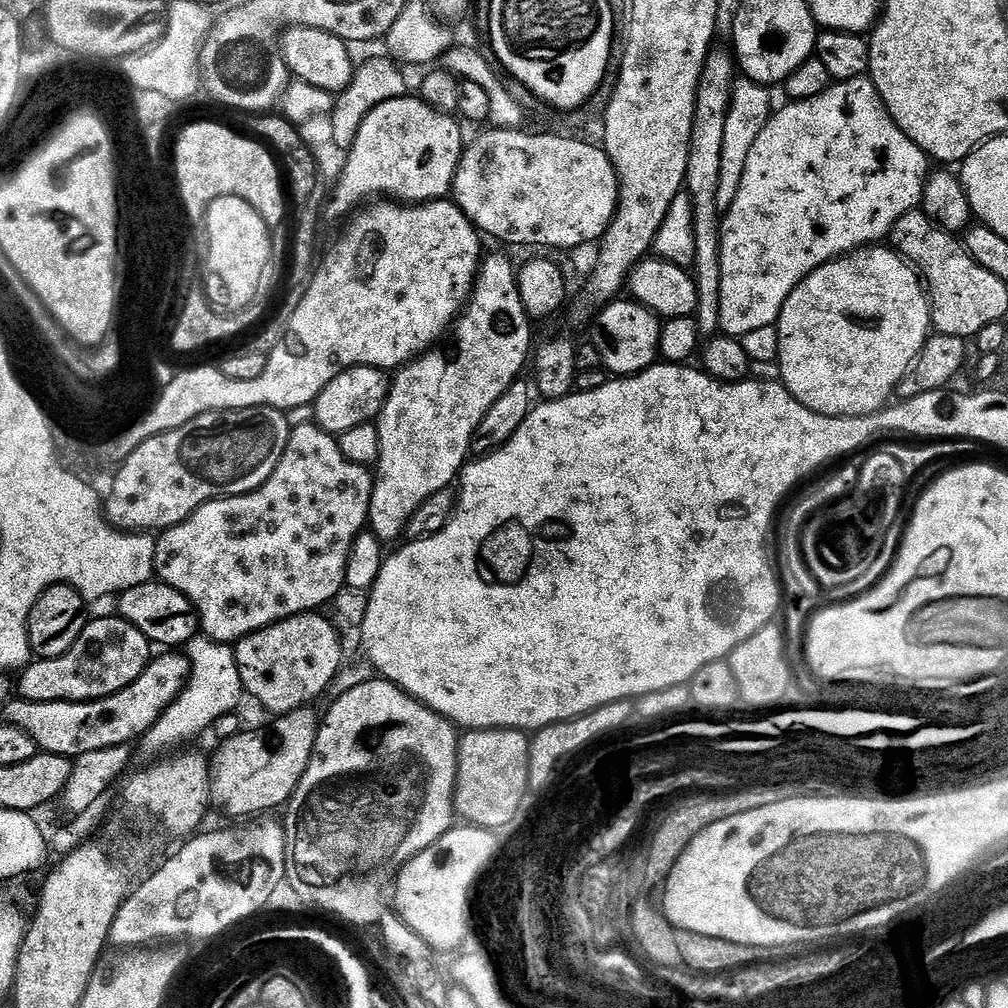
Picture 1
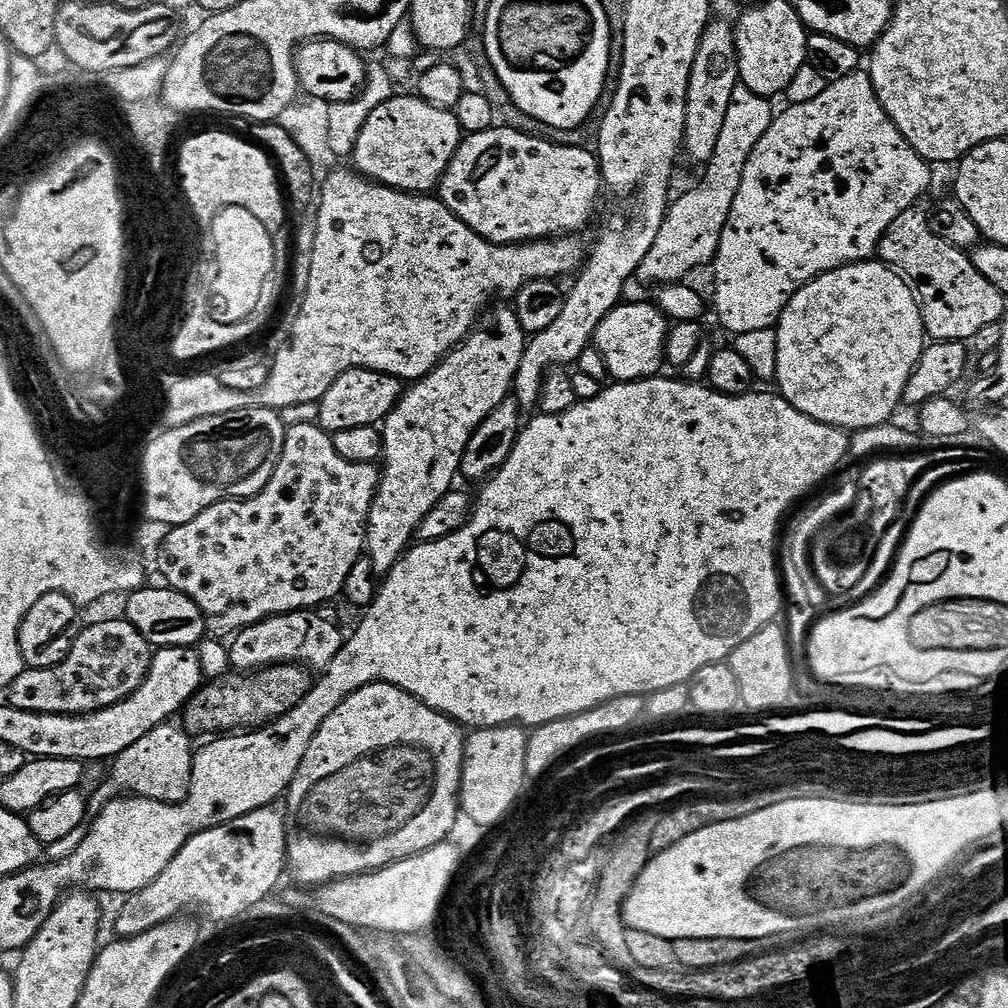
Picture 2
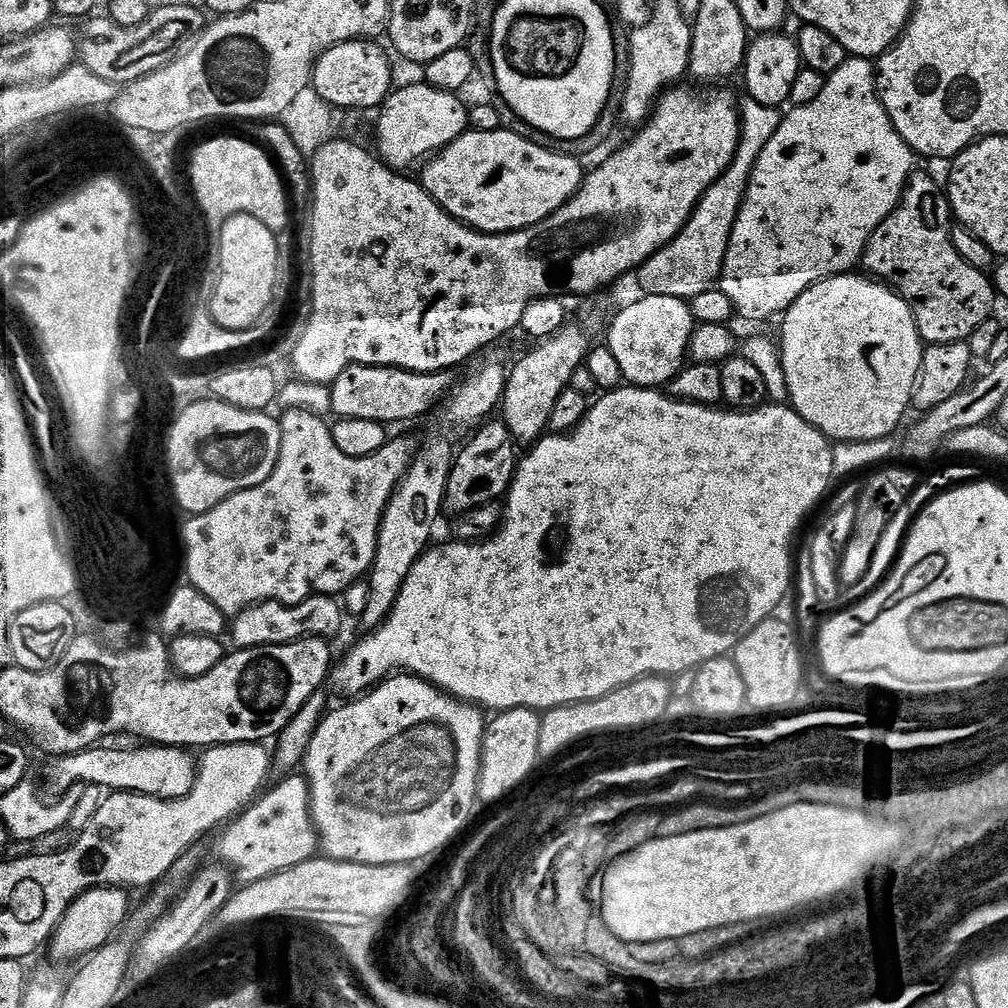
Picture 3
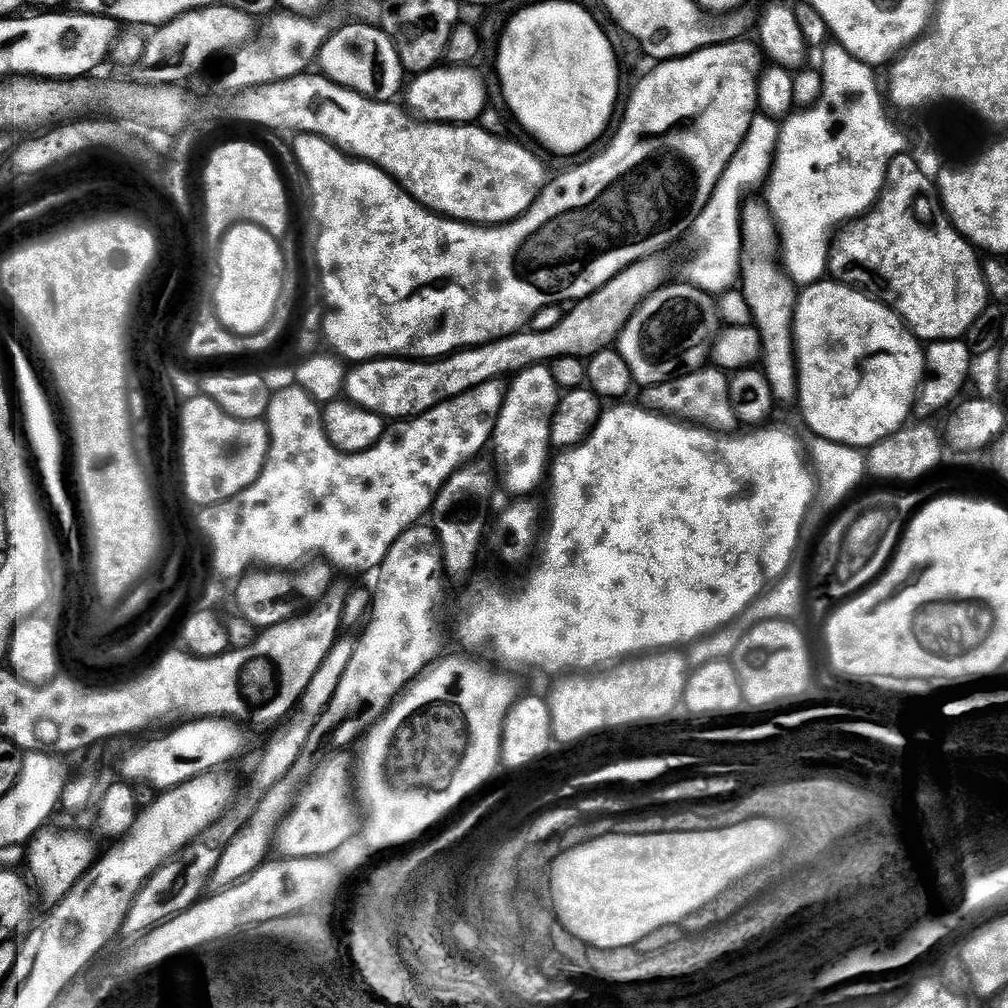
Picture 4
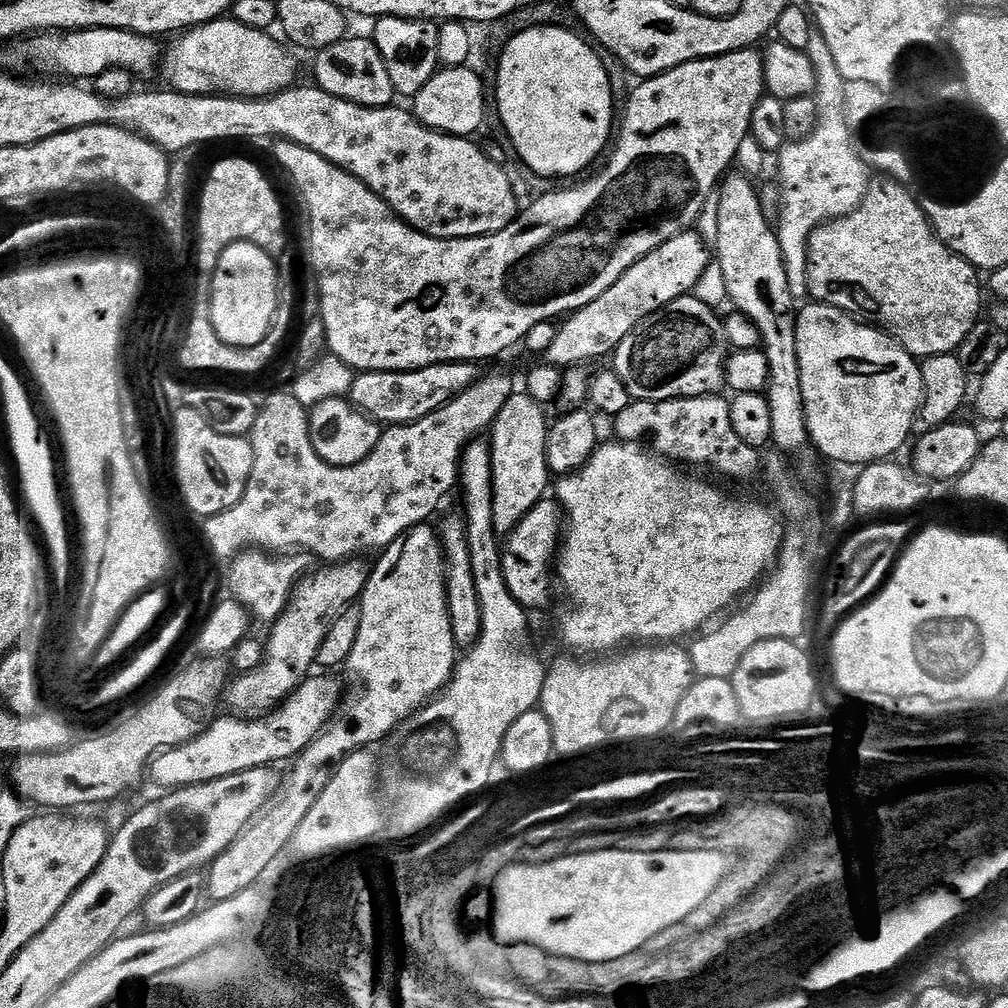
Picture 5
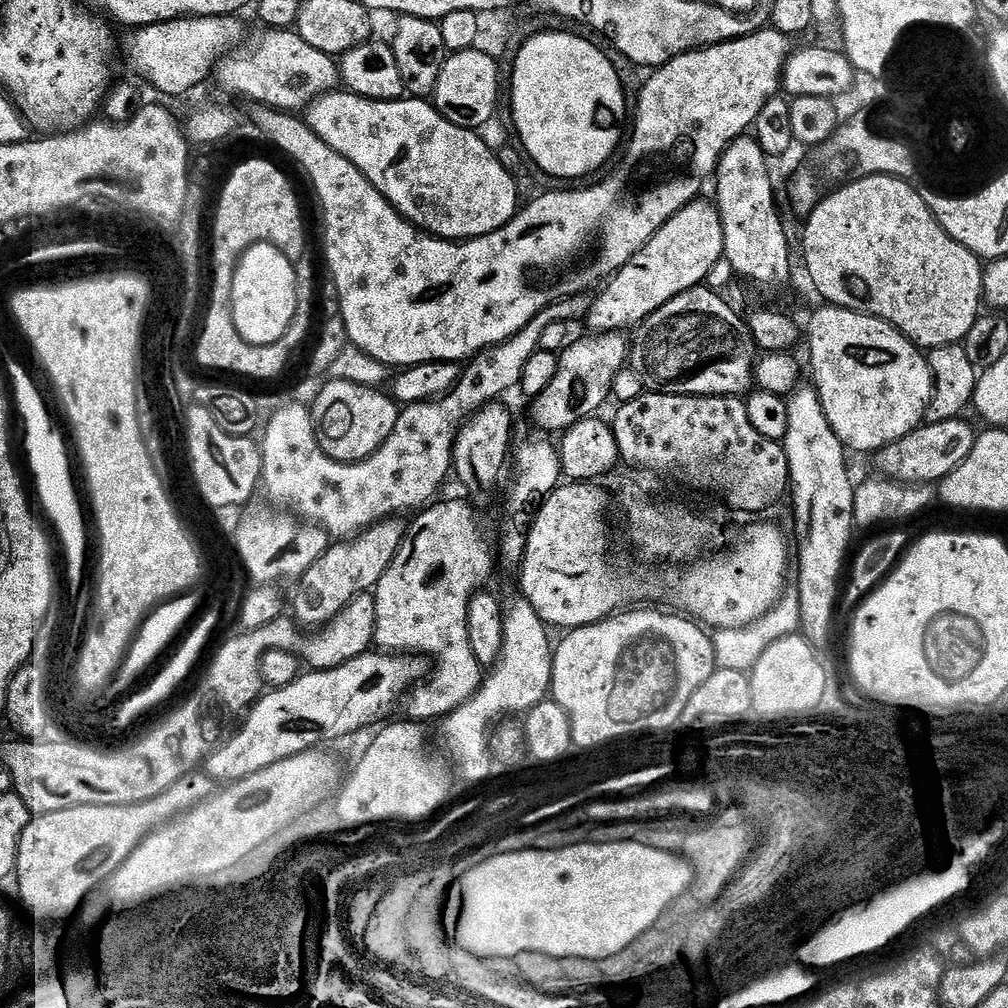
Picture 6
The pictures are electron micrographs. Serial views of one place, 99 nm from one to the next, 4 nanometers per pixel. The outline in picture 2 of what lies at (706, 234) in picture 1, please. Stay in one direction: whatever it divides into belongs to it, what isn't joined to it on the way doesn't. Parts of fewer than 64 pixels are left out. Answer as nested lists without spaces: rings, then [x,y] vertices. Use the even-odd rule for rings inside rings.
[[[721,19],[709,21],[699,42],[691,68],[690,86],[687,88],[687,120],[684,127],[685,149],[700,166],[709,163],[718,144],[723,123],[730,108],[734,90],[740,83],[737,62],[736,33],[733,23]]]

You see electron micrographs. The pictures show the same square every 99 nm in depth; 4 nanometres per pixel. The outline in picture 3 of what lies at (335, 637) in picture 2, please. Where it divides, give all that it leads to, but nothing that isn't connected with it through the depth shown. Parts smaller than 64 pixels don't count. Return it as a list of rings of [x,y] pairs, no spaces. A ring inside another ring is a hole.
[[[311,596],[301,604],[284,605],[275,601],[259,604],[247,608],[237,615],[230,626],[230,636],[237,649],[260,648],[262,645],[292,644],[296,640],[310,636],[319,636],[321,639],[331,639],[342,628],[344,610],[341,603],[331,596]]]

